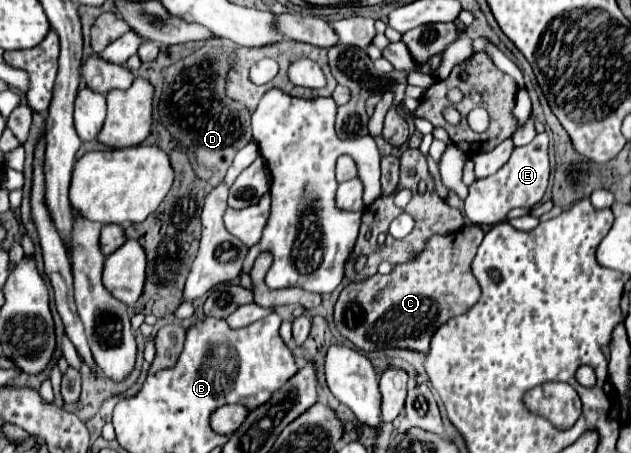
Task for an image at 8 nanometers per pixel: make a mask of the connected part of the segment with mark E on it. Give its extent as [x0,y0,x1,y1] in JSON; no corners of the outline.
[466,133,550,227]

